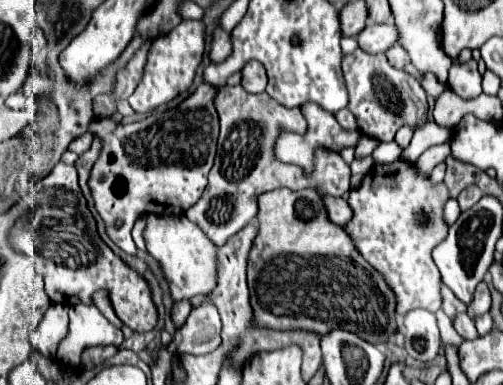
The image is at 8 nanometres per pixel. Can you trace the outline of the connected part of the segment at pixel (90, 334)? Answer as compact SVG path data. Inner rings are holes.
M71 306L69 320L69 334L65 340L61 340L57 350L57 358L69 366L77 366L77 360L81 360L81 352L87 346L107 346L123 342L121 328L115 328L95 306Z

